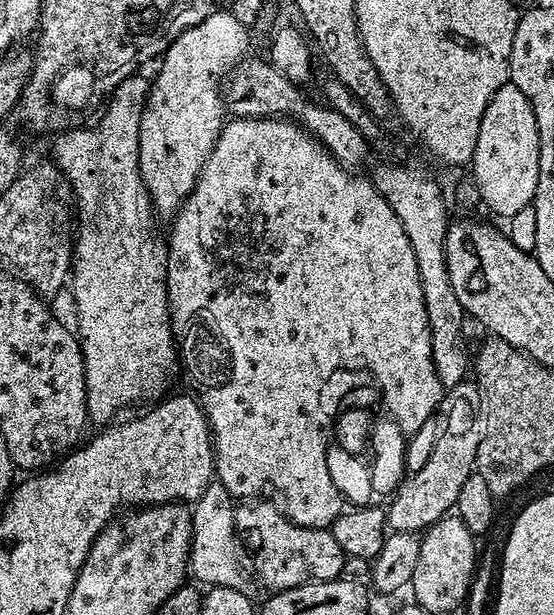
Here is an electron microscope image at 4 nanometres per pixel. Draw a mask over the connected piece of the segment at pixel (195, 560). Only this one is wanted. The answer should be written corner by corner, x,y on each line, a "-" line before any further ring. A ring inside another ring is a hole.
213,481
207,486
206,493
202,499
196,499
193,504
193,530
191,532
191,554
189,556
189,571
192,576
200,579
198,582
211,587
233,587
242,588
243,584
243,563
239,560
240,544
237,542
235,530
235,508
233,497
225,489
225,485

